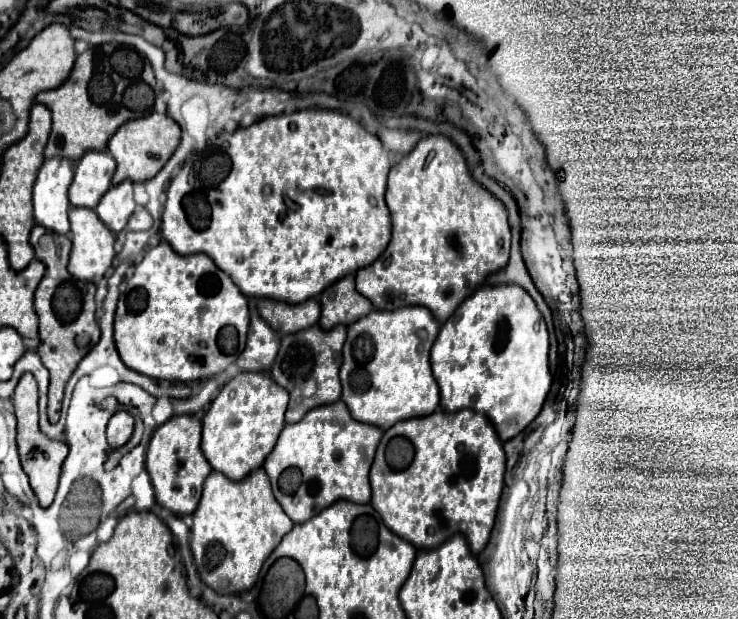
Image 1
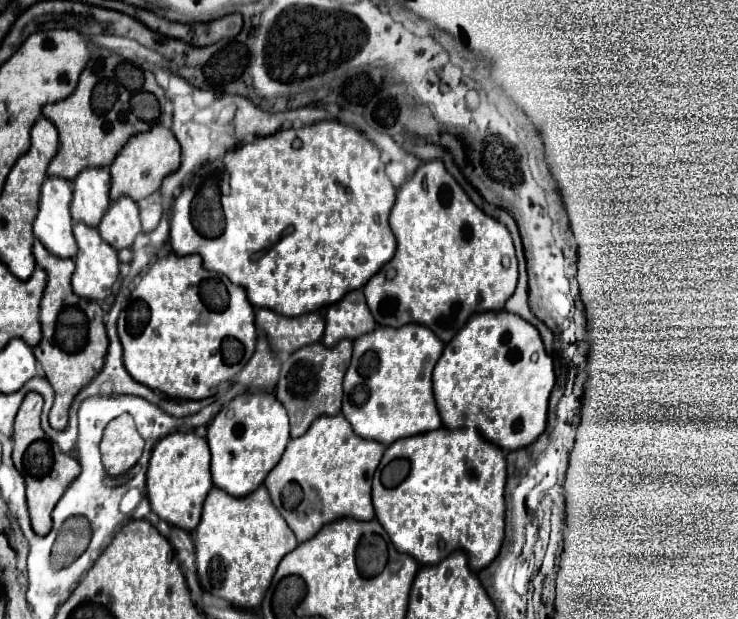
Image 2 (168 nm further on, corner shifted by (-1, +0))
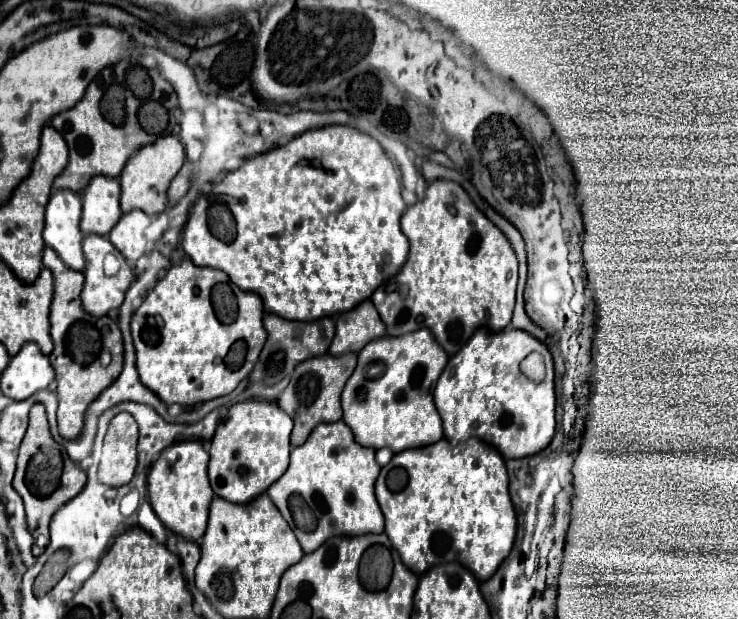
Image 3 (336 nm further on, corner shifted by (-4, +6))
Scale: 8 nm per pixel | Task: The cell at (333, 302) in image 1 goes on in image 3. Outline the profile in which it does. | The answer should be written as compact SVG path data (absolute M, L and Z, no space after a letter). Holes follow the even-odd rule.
M364 301L352 311L340 313L334 321L336 321L336 337L328 351L334 357L344 353L360 353L368 341L386 335L386 327L372 301Z

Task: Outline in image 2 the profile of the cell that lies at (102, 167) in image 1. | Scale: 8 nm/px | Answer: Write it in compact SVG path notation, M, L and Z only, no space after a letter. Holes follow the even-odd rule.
M87 167L73 179L71 217L85 225L97 227L109 207L111 175L109 167Z

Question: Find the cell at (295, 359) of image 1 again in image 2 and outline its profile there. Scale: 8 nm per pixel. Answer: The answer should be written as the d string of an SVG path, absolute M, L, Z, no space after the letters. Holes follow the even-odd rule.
M341 339L335 347L325 347L321 341L305 345L291 355L283 357L279 383L275 387L277 399L285 405L291 421L291 437L303 435L319 415L341 413L343 397L343 375L351 359L351 341Z

